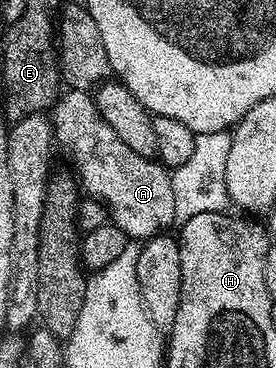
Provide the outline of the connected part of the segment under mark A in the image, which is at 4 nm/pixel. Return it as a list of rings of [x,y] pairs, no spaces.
[[[66,88],[58,96],[51,109],[51,120],[53,123],[53,135],[59,149],[69,156],[69,161],[73,164],[72,172],[75,174],[80,188],[85,189],[90,198],[96,198],[104,202],[108,210],[108,216],[112,224],[117,225],[130,239],[148,239],[158,236],[169,224],[177,221],[175,215],[175,191],[173,190],[173,178],[170,170],[166,169],[160,161],[152,157],[135,155],[111,127],[99,115],[99,111],[93,102],[92,92],[83,89]]]

